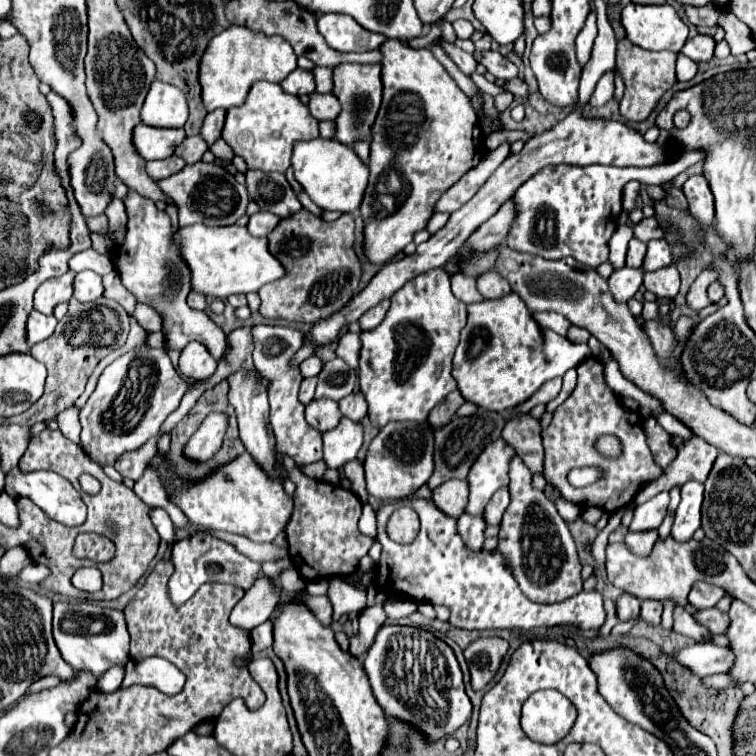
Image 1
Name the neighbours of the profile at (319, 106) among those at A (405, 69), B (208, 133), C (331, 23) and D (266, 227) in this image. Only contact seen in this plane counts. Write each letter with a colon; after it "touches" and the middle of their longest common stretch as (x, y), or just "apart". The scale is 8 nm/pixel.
A: apart
B: apart
C: apart
D: apart

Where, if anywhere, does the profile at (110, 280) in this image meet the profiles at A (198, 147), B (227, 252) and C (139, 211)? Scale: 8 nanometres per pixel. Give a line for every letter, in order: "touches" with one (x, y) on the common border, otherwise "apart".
A: apart
B: apart
C: touches (126, 287)

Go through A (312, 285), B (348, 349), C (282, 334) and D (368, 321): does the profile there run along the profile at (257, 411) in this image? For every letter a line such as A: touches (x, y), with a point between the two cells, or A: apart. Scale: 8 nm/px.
A: apart
B: apart
C: touches (269, 423)
D: apart

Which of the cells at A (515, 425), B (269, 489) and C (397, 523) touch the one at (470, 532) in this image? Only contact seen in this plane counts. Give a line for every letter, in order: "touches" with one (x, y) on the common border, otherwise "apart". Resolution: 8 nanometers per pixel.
A: apart
B: apart
C: apart

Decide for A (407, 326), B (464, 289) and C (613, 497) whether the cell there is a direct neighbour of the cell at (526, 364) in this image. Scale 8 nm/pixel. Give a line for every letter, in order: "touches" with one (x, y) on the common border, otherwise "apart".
A: touches (456, 348)
B: touches (474, 302)
C: touches (583, 359)

